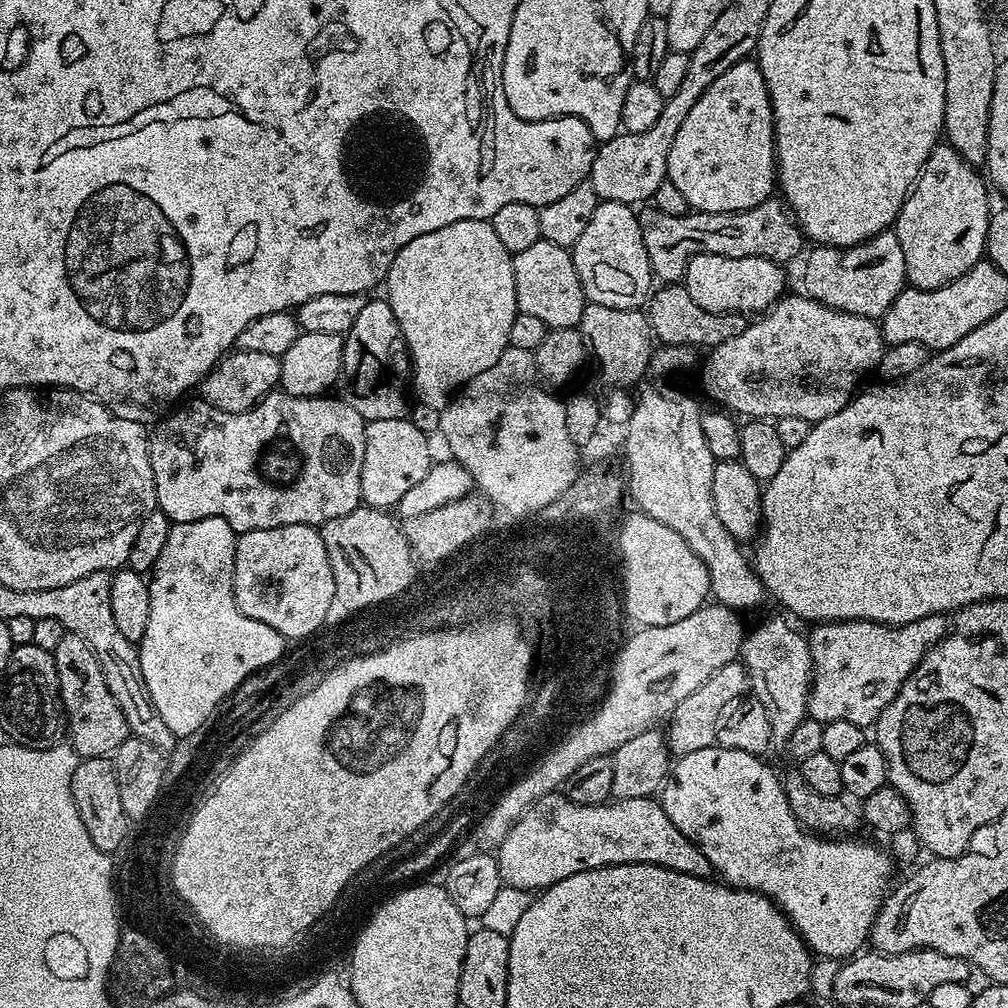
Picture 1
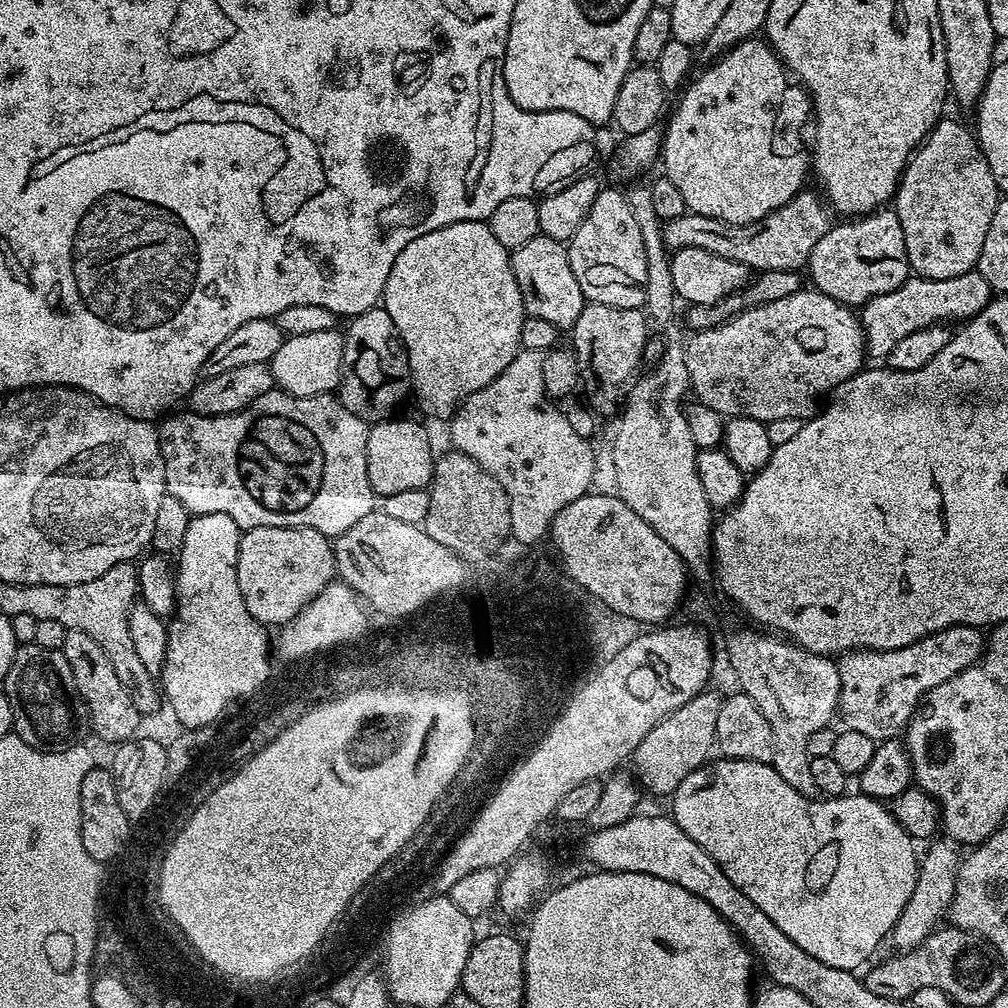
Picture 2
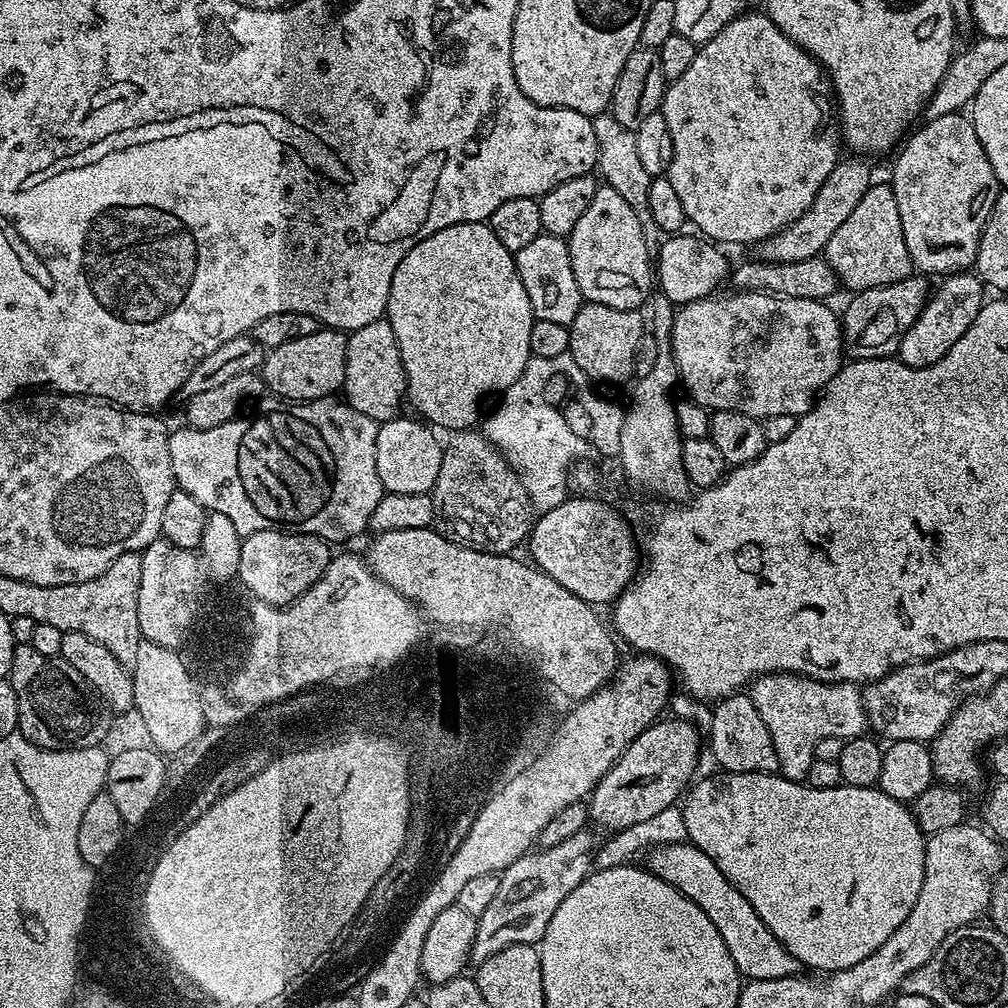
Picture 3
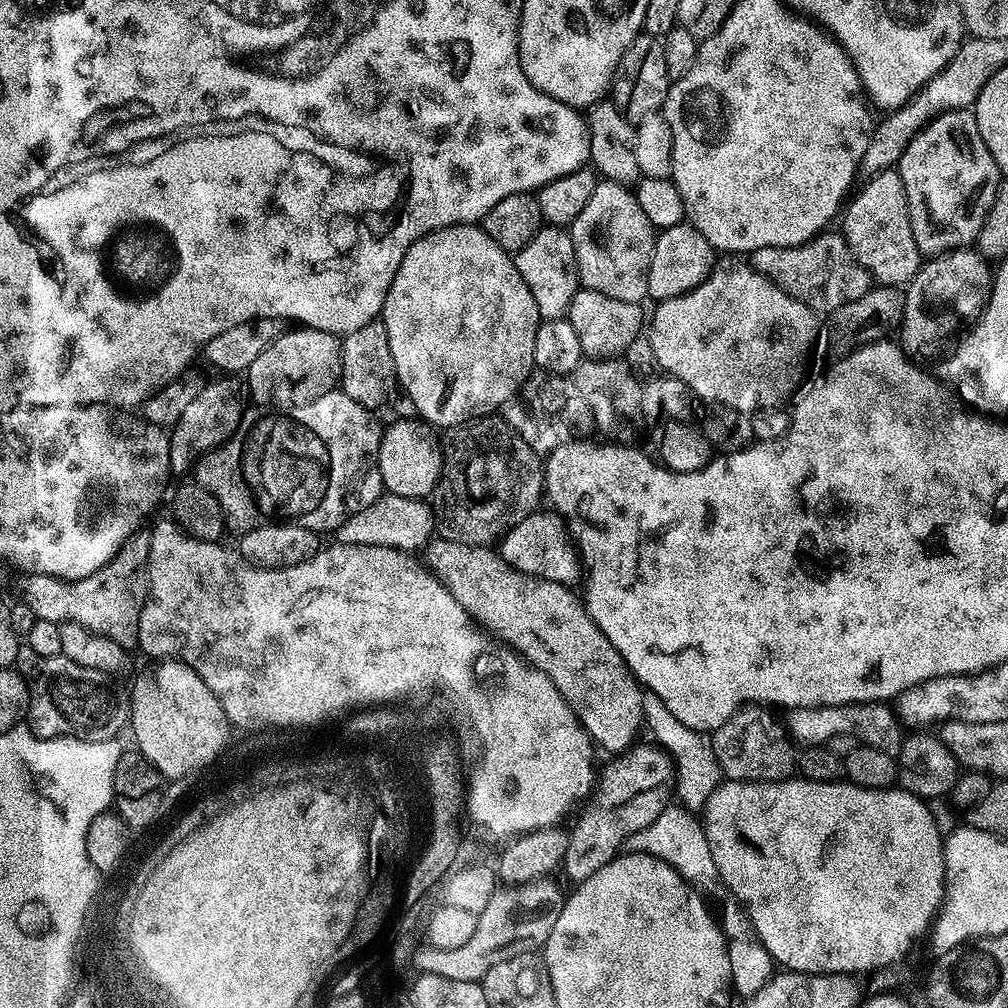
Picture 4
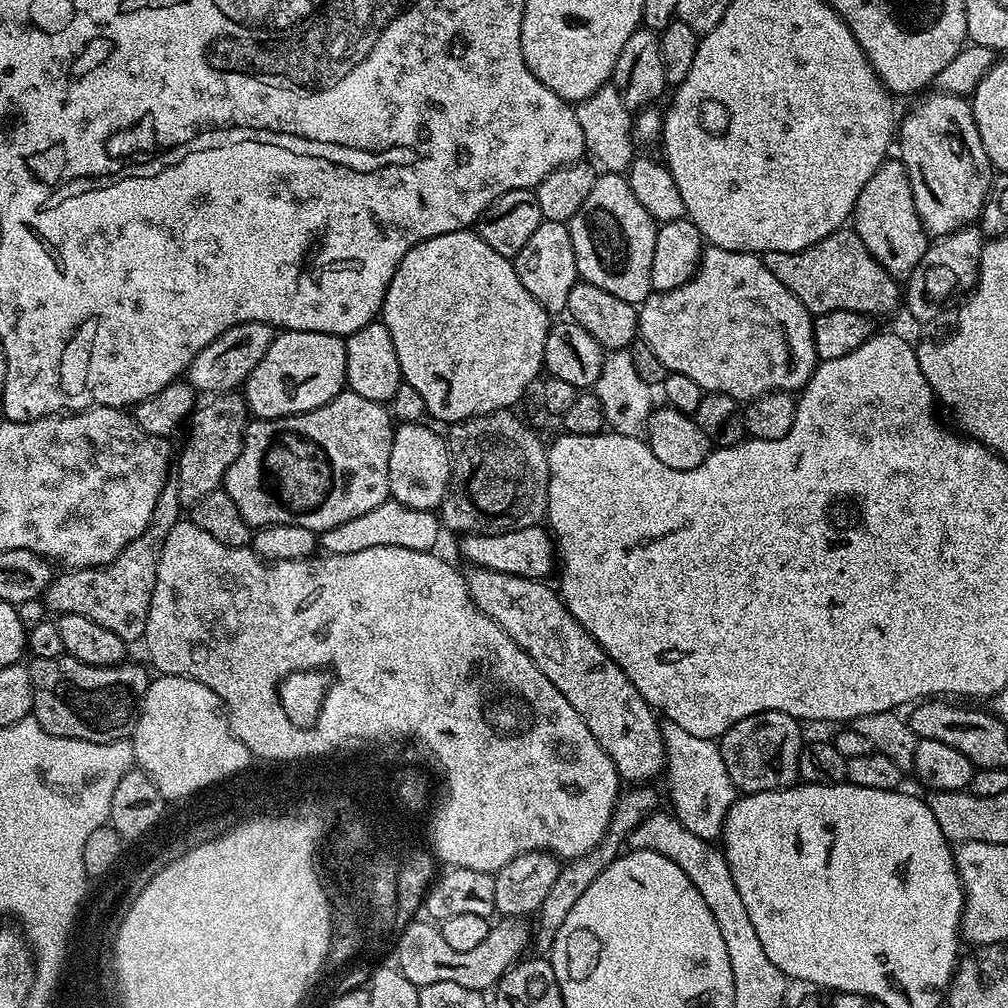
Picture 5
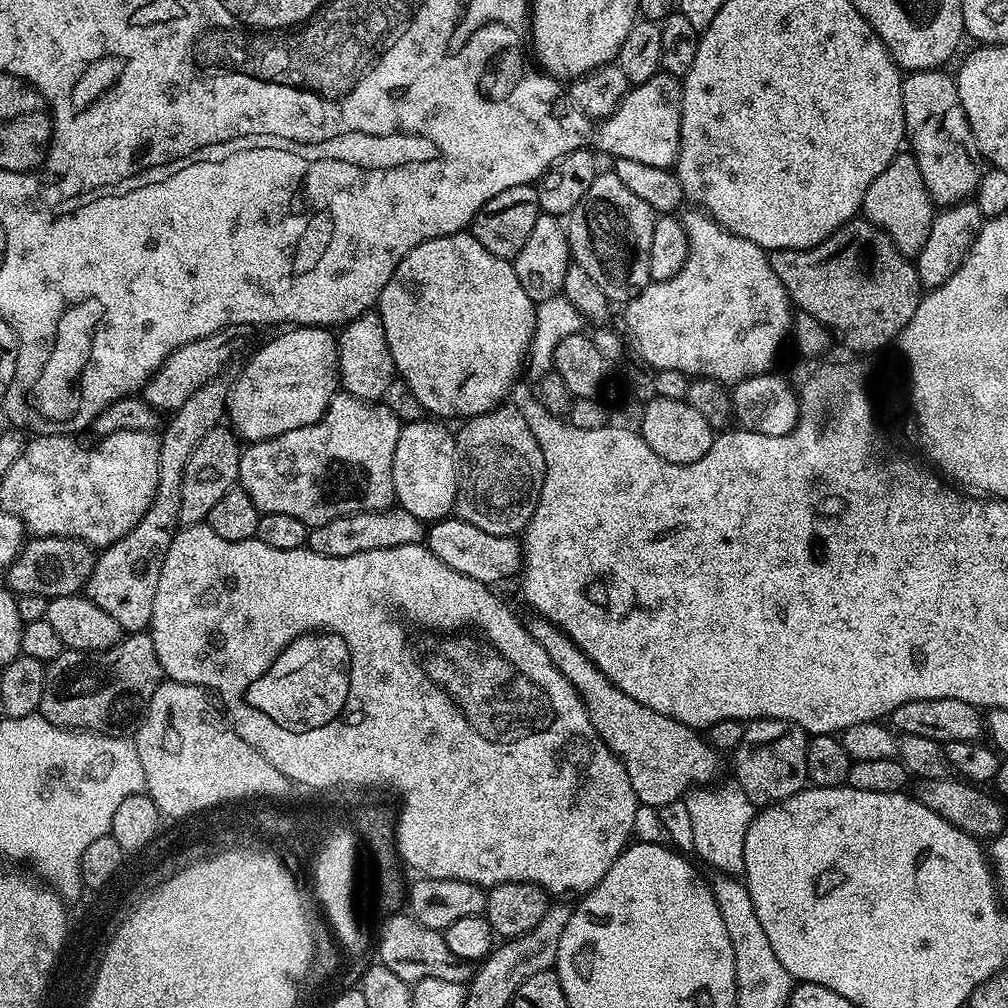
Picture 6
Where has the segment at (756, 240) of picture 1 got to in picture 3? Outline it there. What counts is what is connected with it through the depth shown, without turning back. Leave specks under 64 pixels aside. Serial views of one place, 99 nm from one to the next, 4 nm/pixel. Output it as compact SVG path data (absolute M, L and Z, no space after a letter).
M844 158L837 163L830 178L822 182L822 190L818 190L814 202L810 202L808 209L797 220L755 245L755 259L766 262L806 262L806 258L814 258L823 253L830 238L834 238L834 230L838 230L838 226L850 218L854 206L862 202L862 194L866 194L866 190L874 183L872 172L868 169L869 161L864 158L852 159L856 160Z

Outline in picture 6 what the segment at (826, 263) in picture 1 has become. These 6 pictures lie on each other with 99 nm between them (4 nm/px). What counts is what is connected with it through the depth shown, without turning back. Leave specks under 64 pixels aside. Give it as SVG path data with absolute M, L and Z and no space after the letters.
M901 150L896 157L870 182L870 190L866 190L863 215L876 225L881 232L891 238L901 255L914 258L926 246L926 238L930 234L934 205L928 197L926 184L922 182L922 170L918 170L918 162L911 151Z

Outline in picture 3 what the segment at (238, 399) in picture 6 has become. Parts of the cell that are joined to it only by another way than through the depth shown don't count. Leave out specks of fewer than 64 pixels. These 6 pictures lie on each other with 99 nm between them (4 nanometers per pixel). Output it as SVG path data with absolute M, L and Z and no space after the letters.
M321 330L306 338L294 338L294 342L286 342L282 346L271 349L265 355L262 365L262 379L265 389L273 392L276 398L284 402L303 402L306 400L323 400L339 393L344 386L346 370L346 350L348 336L339 330Z

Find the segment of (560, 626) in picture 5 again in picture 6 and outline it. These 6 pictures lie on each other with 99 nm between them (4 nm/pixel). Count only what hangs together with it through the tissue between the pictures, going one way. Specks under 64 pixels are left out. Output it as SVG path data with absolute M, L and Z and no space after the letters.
M543 618L535 619L527 621L529 634L536 639L538 646L542 646L542 650L546 650L546 654L550 654L550 662L554 662L556 669L576 688L576 693L586 706L594 730L622 762L630 778L630 786L634 786L634 794L641 805L657 810L667 809L693 786L709 779L707 776L716 766L716 752L710 745L704 744L703 738L700 737L703 735L697 729L687 728L671 716L663 716L649 708L643 708L638 702L634 702L634 698L630 698L630 694L622 694L622 690L618 690L618 686L614 686L610 678L606 678L606 674L602 674L602 670L598 670L598 666L592 664L589 656L570 639L563 628L557 628L555 624Z

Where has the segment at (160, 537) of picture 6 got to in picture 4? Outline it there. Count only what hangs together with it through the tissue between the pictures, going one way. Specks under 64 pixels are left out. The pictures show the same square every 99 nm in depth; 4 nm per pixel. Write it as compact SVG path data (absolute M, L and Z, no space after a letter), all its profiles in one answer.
M137 534L120 547L118 554L104 568L94 574L77 580L59 580L53 576L23 577L19 599L30 610L34 610L37 620L55 624L77 624L94 630L118 642L118 646L132 650L138 645L138 618L148 598L148 555L151 535Z

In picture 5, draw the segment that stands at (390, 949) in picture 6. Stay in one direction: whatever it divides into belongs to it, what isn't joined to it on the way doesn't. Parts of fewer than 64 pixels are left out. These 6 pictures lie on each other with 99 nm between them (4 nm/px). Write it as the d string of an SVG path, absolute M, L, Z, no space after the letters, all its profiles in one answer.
M416 918L402 928L400 941L396 944L395 967L400 969L410 982L418 986L430 982L458 982L458 986L466 986L466 990L484 994L495 989L505 972L517 963L530 948L530 928L520 918L500 918L489 927L486 938L474 946L474 950L465 952L449 952L445 949L444 939L439 927L424 918Z

